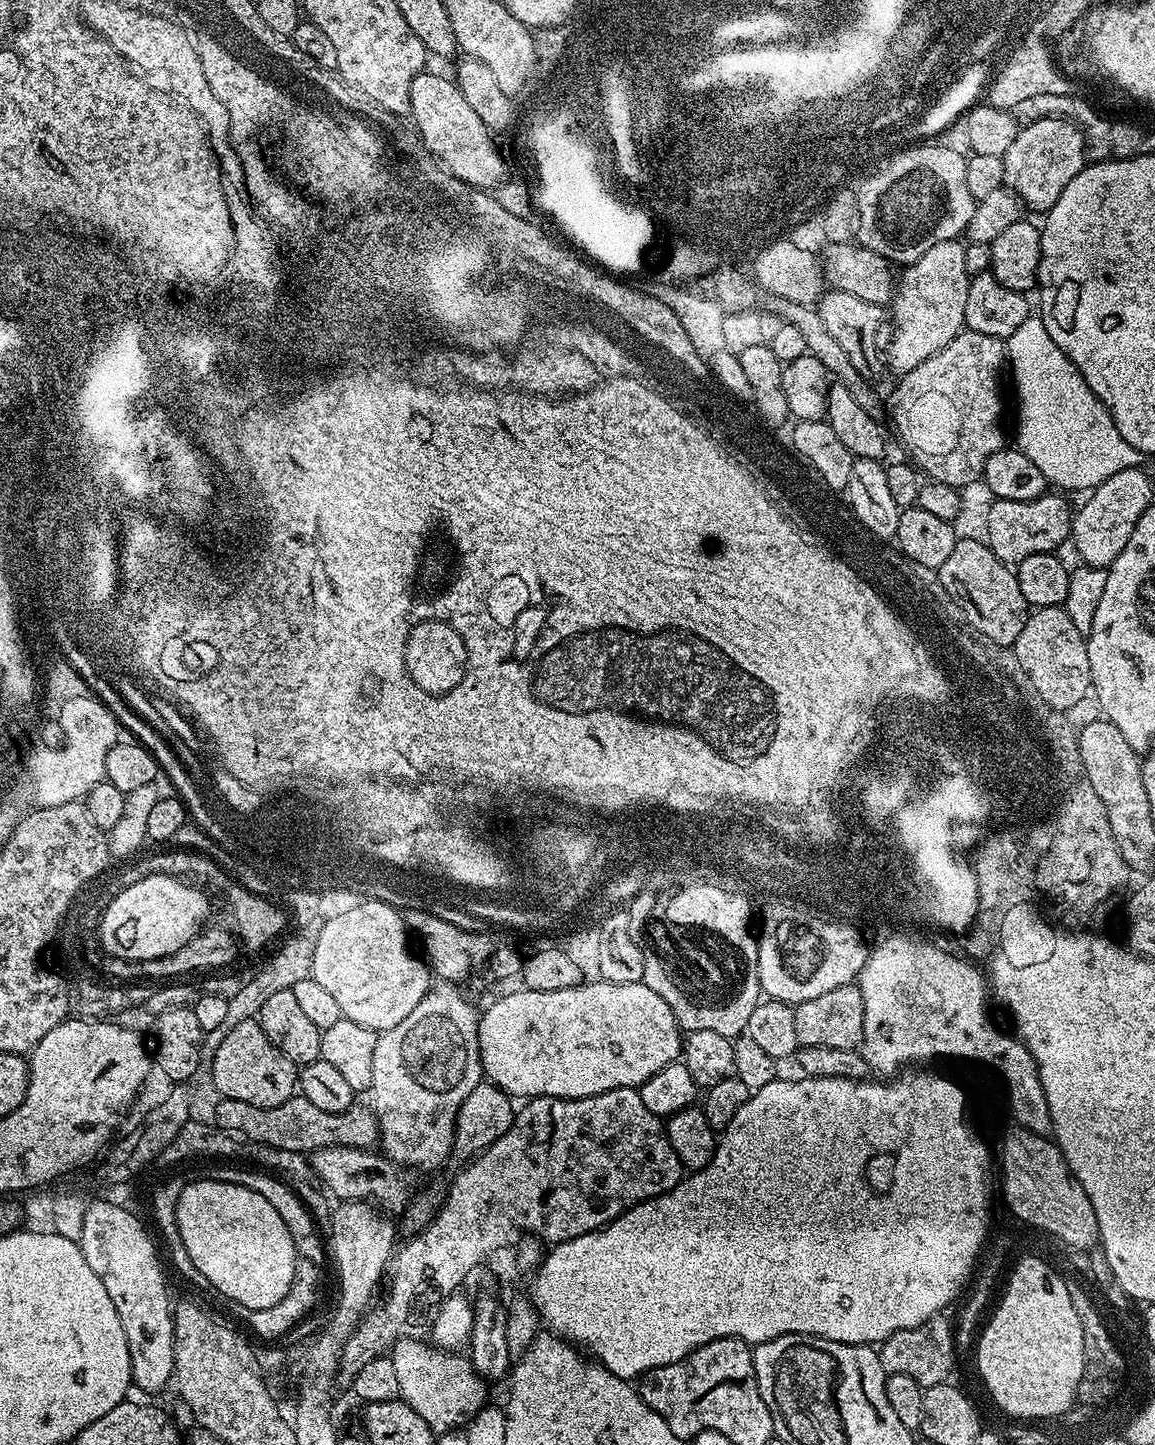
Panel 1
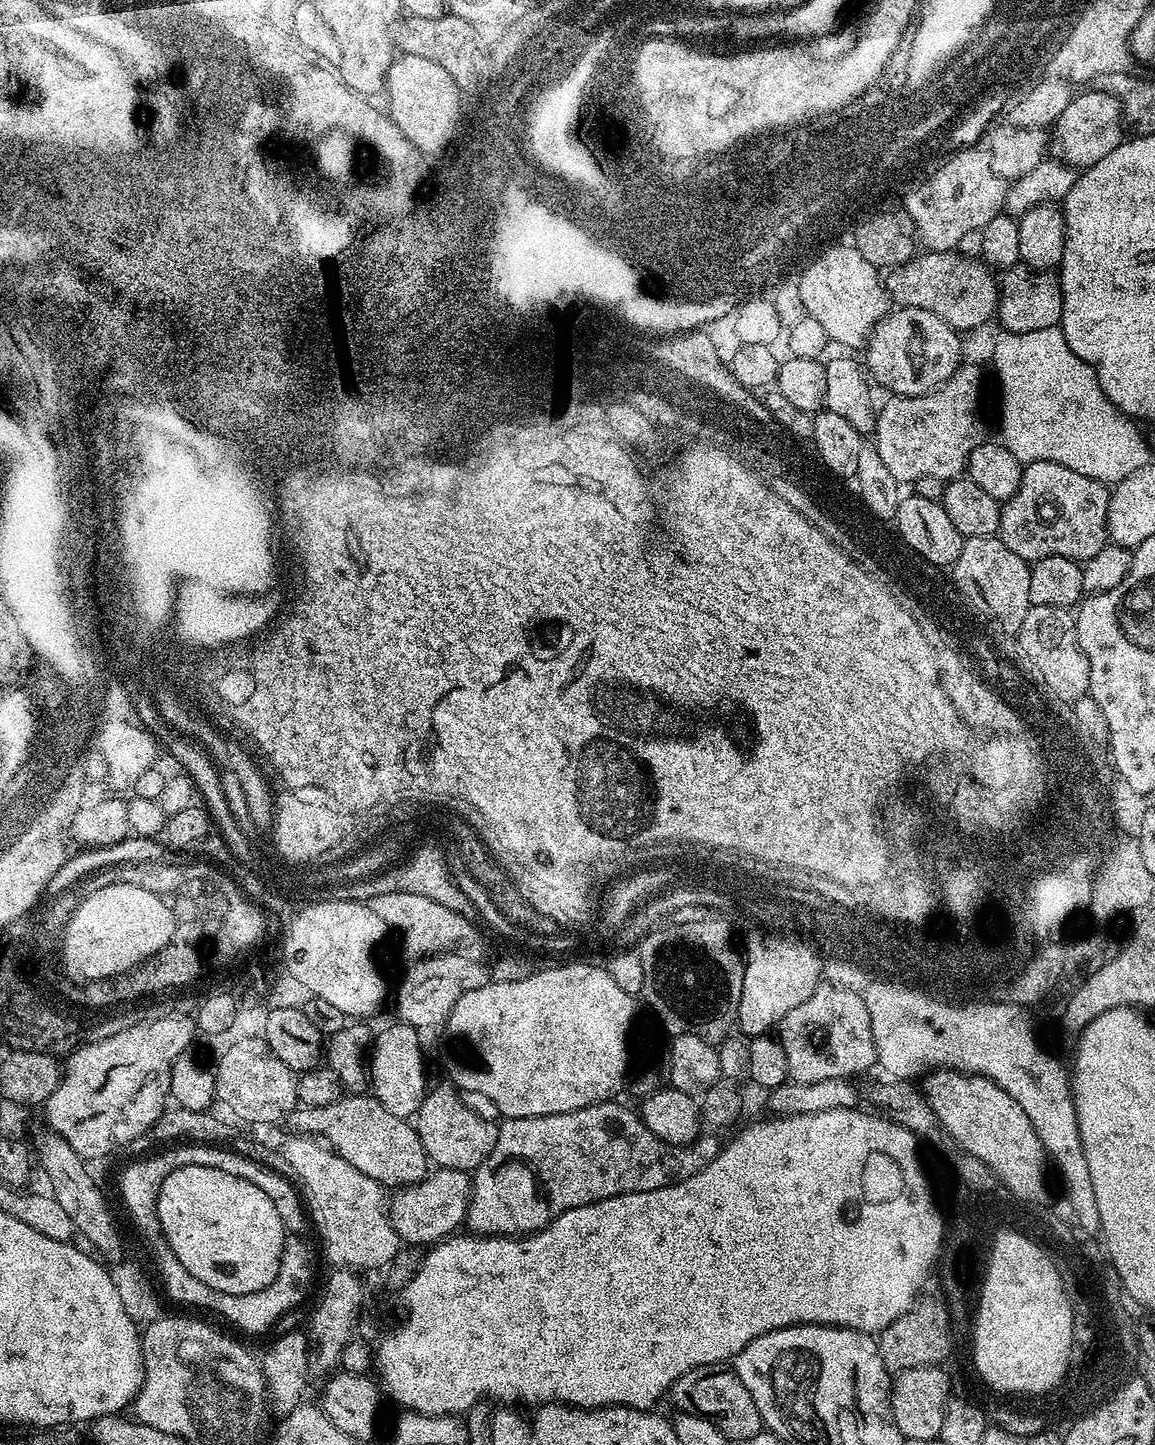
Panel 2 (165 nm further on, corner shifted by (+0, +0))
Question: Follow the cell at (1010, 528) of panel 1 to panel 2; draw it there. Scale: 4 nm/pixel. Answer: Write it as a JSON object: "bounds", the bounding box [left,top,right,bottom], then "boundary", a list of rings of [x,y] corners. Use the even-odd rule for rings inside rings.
{"bounds":[1000,460,1109,562],"boundary":[[[1035,460],[1032,464],[1023,465],[1024,473],[1018,490],[1009,500],[1003,501],[1000,509],[1000,541],[1019,558],[1031,562],[1061,556],[1077,562],[1094,558],[1098,550],[1102,550],[1108,540],[1108,498],[1109,485],[1098,482],[1094,478],[1086,478],[1086,474],[1078,474],[1066,466],[1058,466],[1054,462]]]}

